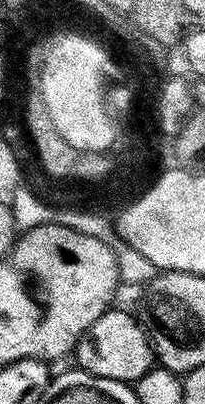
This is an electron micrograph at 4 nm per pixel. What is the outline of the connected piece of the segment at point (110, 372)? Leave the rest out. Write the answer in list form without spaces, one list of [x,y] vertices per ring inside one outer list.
[[[112,307],[103,313],[83,333],[73,350],[79,360],[78,368],[95,377],[134,383],[140,381],[153,368],[153,350],[142,324],[123,309]]]

